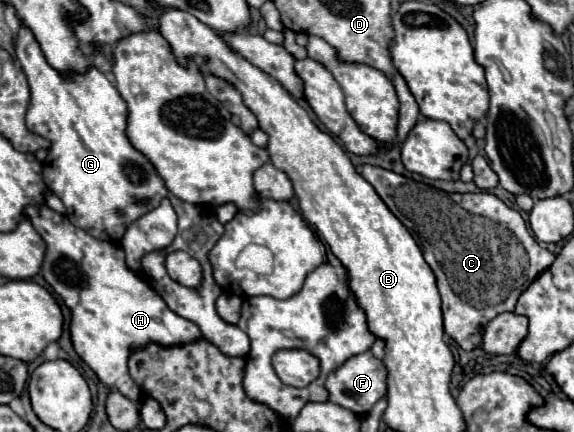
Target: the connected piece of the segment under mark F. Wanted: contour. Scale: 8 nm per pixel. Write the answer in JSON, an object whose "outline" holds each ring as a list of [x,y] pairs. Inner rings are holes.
{"outline":[[[366,351],[364,355],[356,355],[352,359],[348,359],[348,363],[344,363],[344,367],[332,371],[332,375],[328,375],[326,379],[326,389],[330,393],[330,401],[344,407],[344,409],[350,409],[352,413],[356,415],[366,415],[372,405],[382,399],[386,395],[386,377],[388,377],[388,371],[384,367],[384,363],[380,359],[376,359],[370,351]]]}

